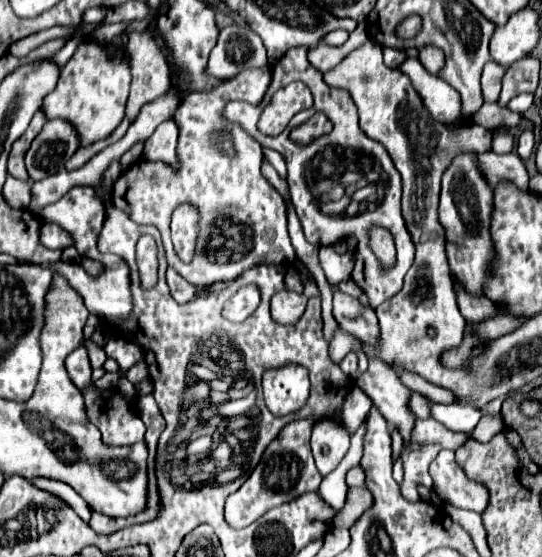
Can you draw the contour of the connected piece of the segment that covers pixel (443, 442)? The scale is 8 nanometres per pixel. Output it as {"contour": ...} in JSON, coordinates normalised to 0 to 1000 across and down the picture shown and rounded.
{"contour":[[[771,754],[771,765],[764,768],[764,801],[756,801],[749,811],[742,811],[742,833],[745,833],[745,865],[738,873],[738,883],[749,898],[771,901],[768,873],[782,869],[790,876],[801,873],[790,833],[804,822],[804,815],[819,804],[841,808],[860,794],[860,779],[838,779],[819,761],[801,754]]]}

